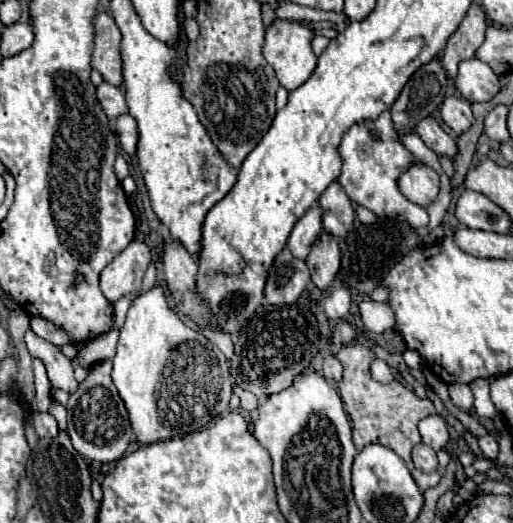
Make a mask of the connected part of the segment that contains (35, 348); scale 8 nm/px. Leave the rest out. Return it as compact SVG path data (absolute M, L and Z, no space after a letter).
M32 330L26 332L26 344L28 350L34 358L40 358L46 364L48 370L48 378L54 390L64 390L68 394L72 394L78 388L78 382L74 378L74 368L70 364L70 360L58 350L58 346L38 338Z

